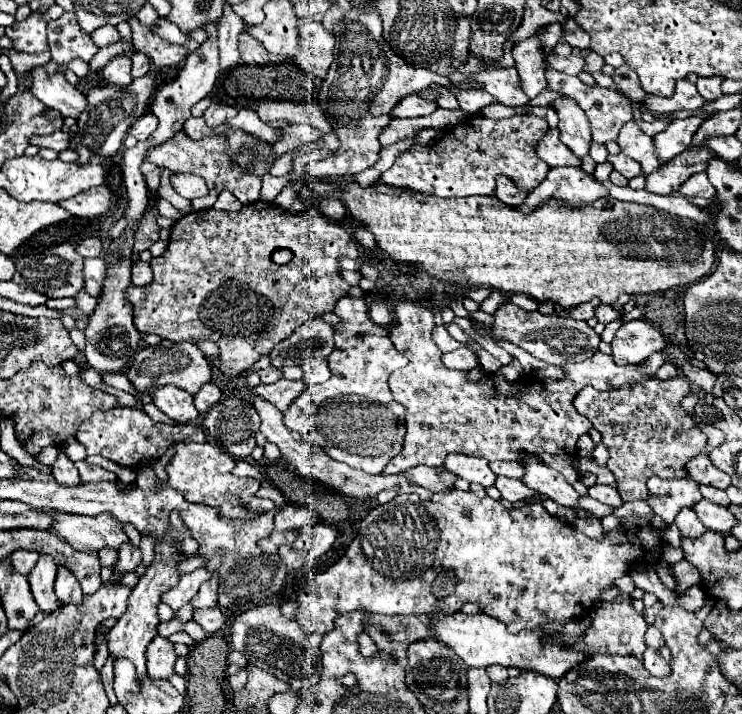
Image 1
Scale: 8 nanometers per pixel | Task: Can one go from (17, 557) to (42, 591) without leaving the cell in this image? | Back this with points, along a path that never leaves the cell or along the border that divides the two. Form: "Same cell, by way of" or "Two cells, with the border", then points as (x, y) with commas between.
Two cells, with the border (27, 576), (29, 575), (29, 572), (31, 572), (31, 570), (35, 567), (35, 564), (37, 564), (37, 562), (39, 561), (40, 555)

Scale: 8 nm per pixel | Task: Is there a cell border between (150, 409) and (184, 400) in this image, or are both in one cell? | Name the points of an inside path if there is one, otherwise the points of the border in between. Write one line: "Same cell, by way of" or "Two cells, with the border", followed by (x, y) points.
Two cells, with the border (153, 403), (163, 414), (181, 423), (181, 425)

